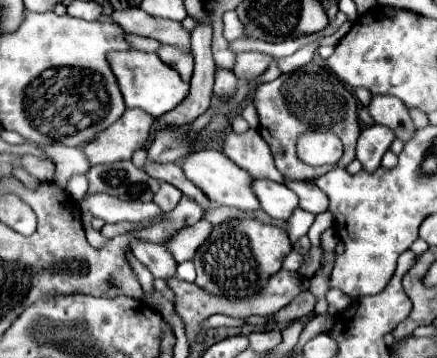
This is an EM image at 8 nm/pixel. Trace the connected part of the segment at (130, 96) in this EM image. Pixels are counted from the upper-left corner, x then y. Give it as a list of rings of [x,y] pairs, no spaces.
[[[137,49],[109,51],[107,63],[119,83],[125,105],[143,109],[145,113],[149,113],[153,117],[161,117],[163,113],[175,109],[189,91],[189,83],[183,83],[179,73],[173,67],[165,65],[157,53],[145,53],[145,51],[137,51]]]

